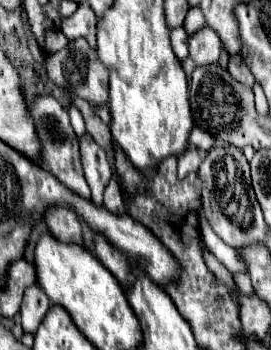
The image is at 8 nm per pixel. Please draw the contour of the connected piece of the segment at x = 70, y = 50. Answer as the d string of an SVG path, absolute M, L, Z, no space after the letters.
M74 39L68 43L68 47L56 53L48 53L46 73L58 87L74 93L80 99L86 99L94 107L108 103L108 69L102 65L96 49L92 49L86 39Z

